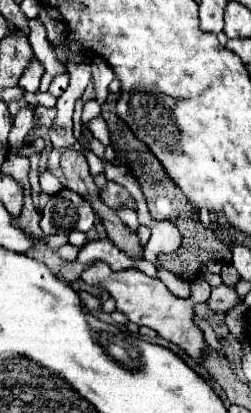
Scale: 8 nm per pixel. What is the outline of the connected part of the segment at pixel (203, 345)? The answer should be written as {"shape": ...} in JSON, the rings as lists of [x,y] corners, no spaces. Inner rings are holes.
{"shape":[[[106,263],[90,265],[86,271],[82,272],[82,280],[86,285],[102,285],[102,287],[106,287],[108,293],[116,299],[116,309],[122,311],[132,323],[146,325],[146,327],[154,329],[162,339],[172,341],[178,347],[182,347],[198,363],[206,355],[208,343],[204,341],[204,335],[202,335],[200,327],[192,319],[194,307],[198,303],[208,301],[210,291],[212,291],[212,287],[202,277],[196,279],[196,285],[192,289],[192,297],[188,297],[188,299],[174,297],[160,279],[150,279],[148,275],[144,275],[144,273],[136,271],[136,269],[126,269],[126,271],[114,273]]]}

